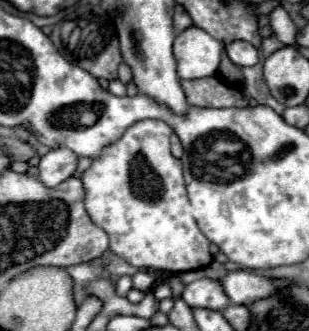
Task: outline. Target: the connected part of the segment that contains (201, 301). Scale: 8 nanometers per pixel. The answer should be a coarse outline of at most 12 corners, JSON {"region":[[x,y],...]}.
{"region":[[195,280],[181,298],[191,308],[223,310],[231,304],[217,280]]}

